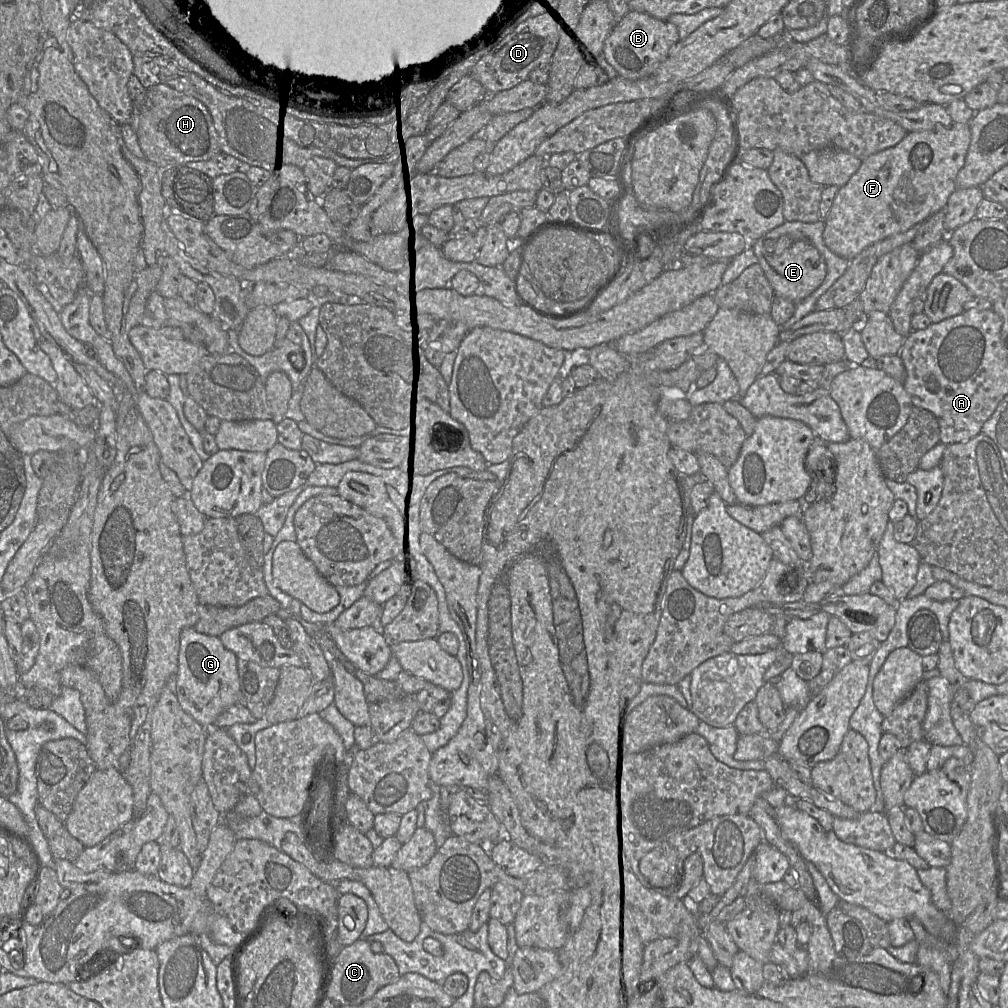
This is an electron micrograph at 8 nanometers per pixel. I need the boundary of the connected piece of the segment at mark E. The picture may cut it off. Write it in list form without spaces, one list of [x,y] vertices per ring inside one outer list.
[[[764,238],[750,242],[774,294],[795,304],[811,295],[825,280],[827,265],[824,257],[808,240],[797,240],[780,255],[769,254],[763,247]]]

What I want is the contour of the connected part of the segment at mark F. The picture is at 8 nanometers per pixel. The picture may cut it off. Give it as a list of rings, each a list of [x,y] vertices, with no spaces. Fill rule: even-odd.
[[[953,123],[945,129],[908,132],[897,145],[867,157],[858,171],[842,187],[825,219],[825,245],[836,255],[852,260],[866,247],[892,235],[902,233],[945,209],[956,189],[956,178],[963,168],[971,131],[968,123]]]

